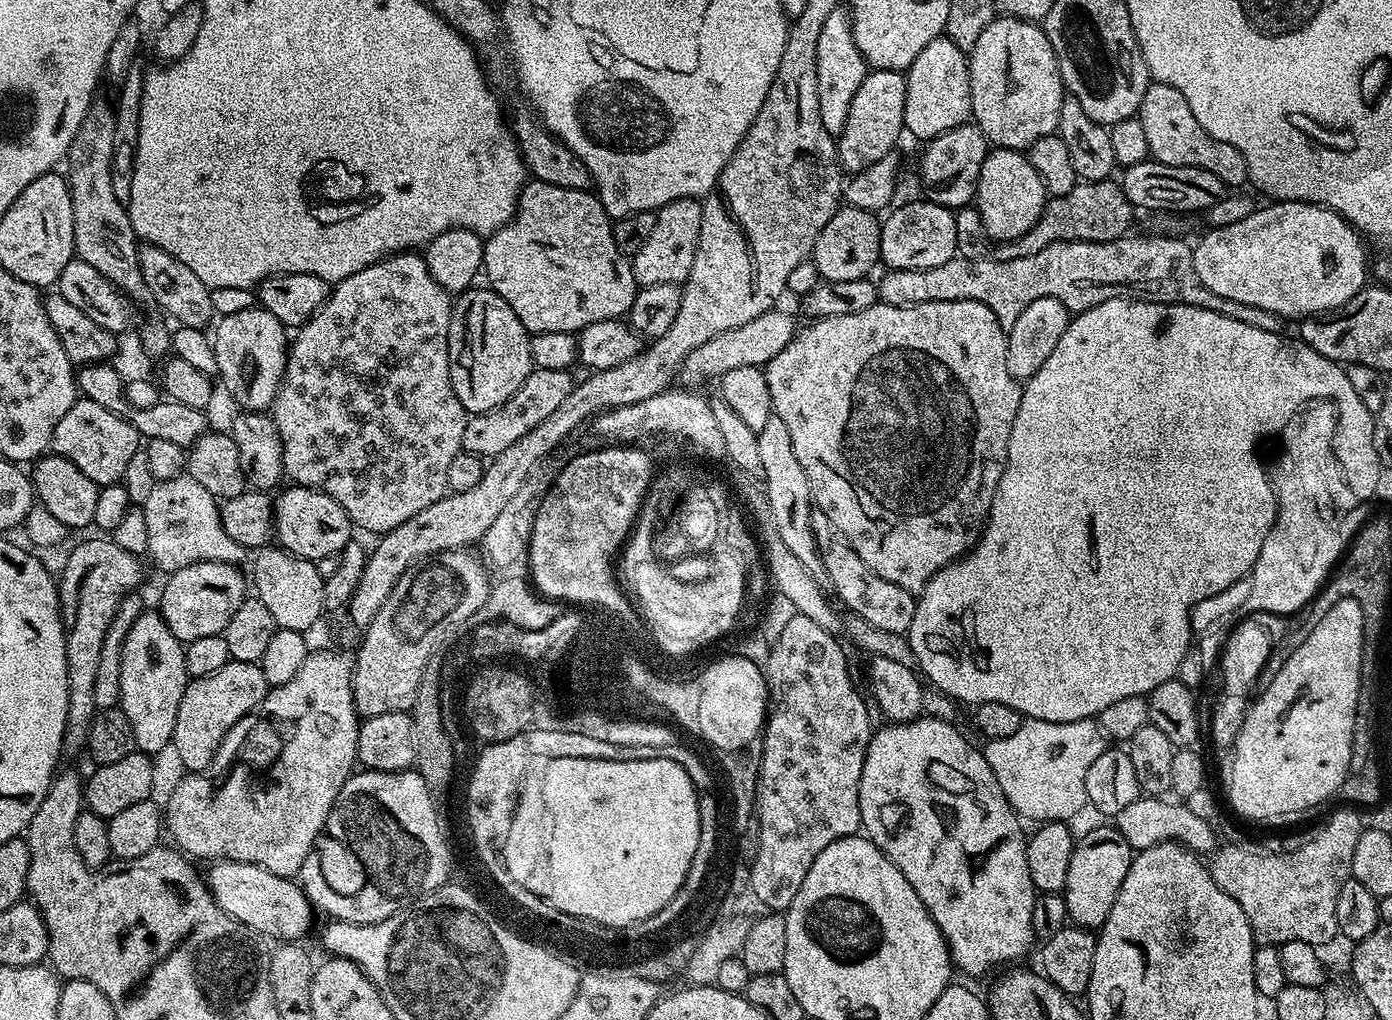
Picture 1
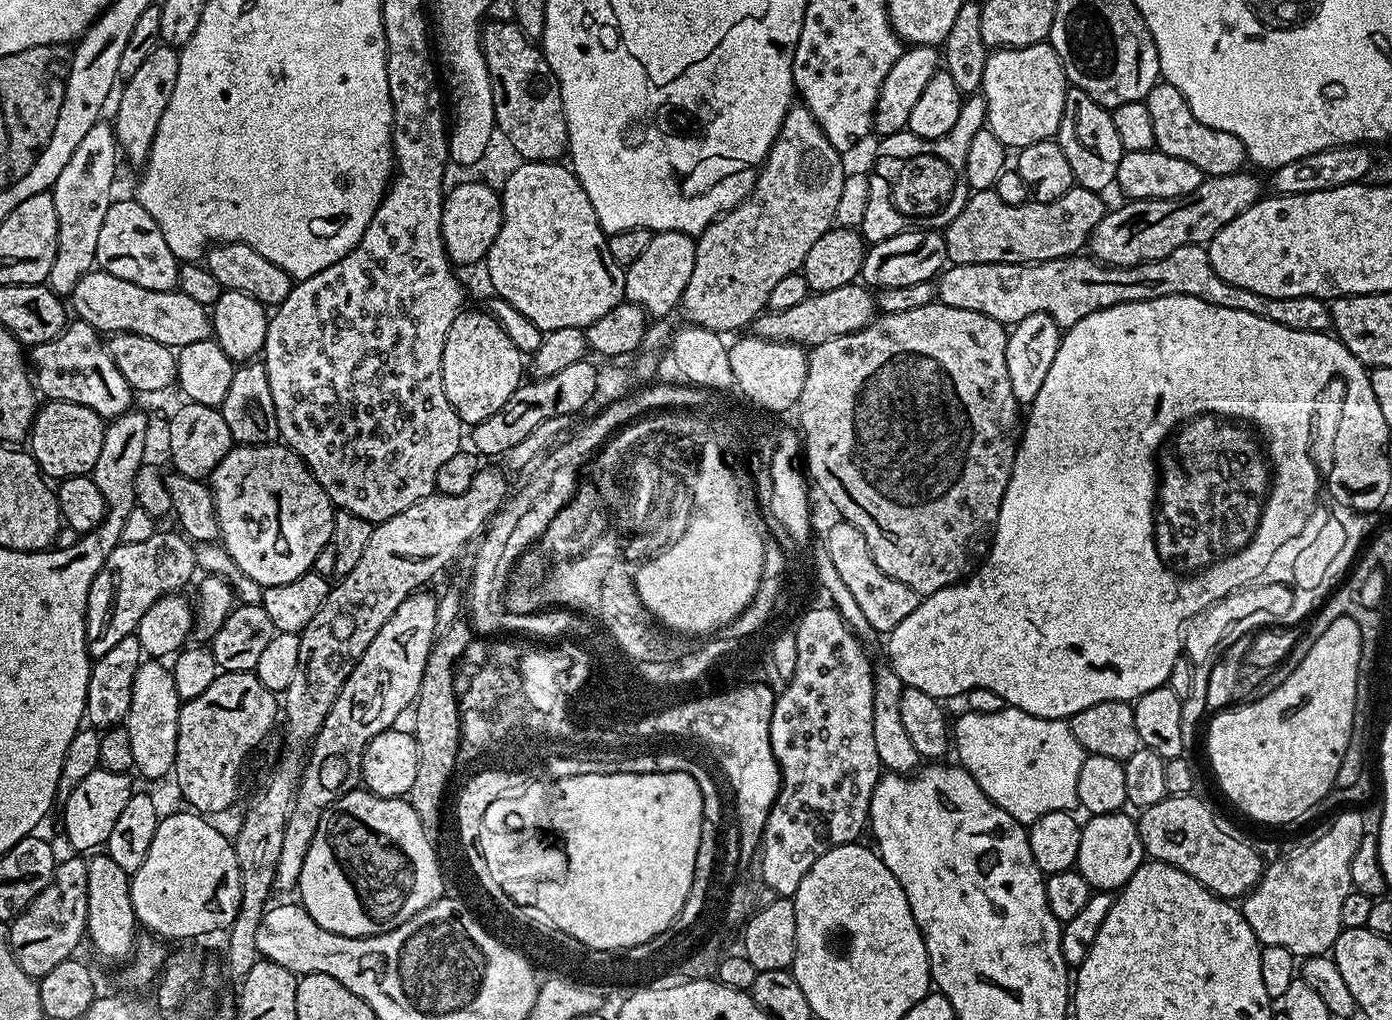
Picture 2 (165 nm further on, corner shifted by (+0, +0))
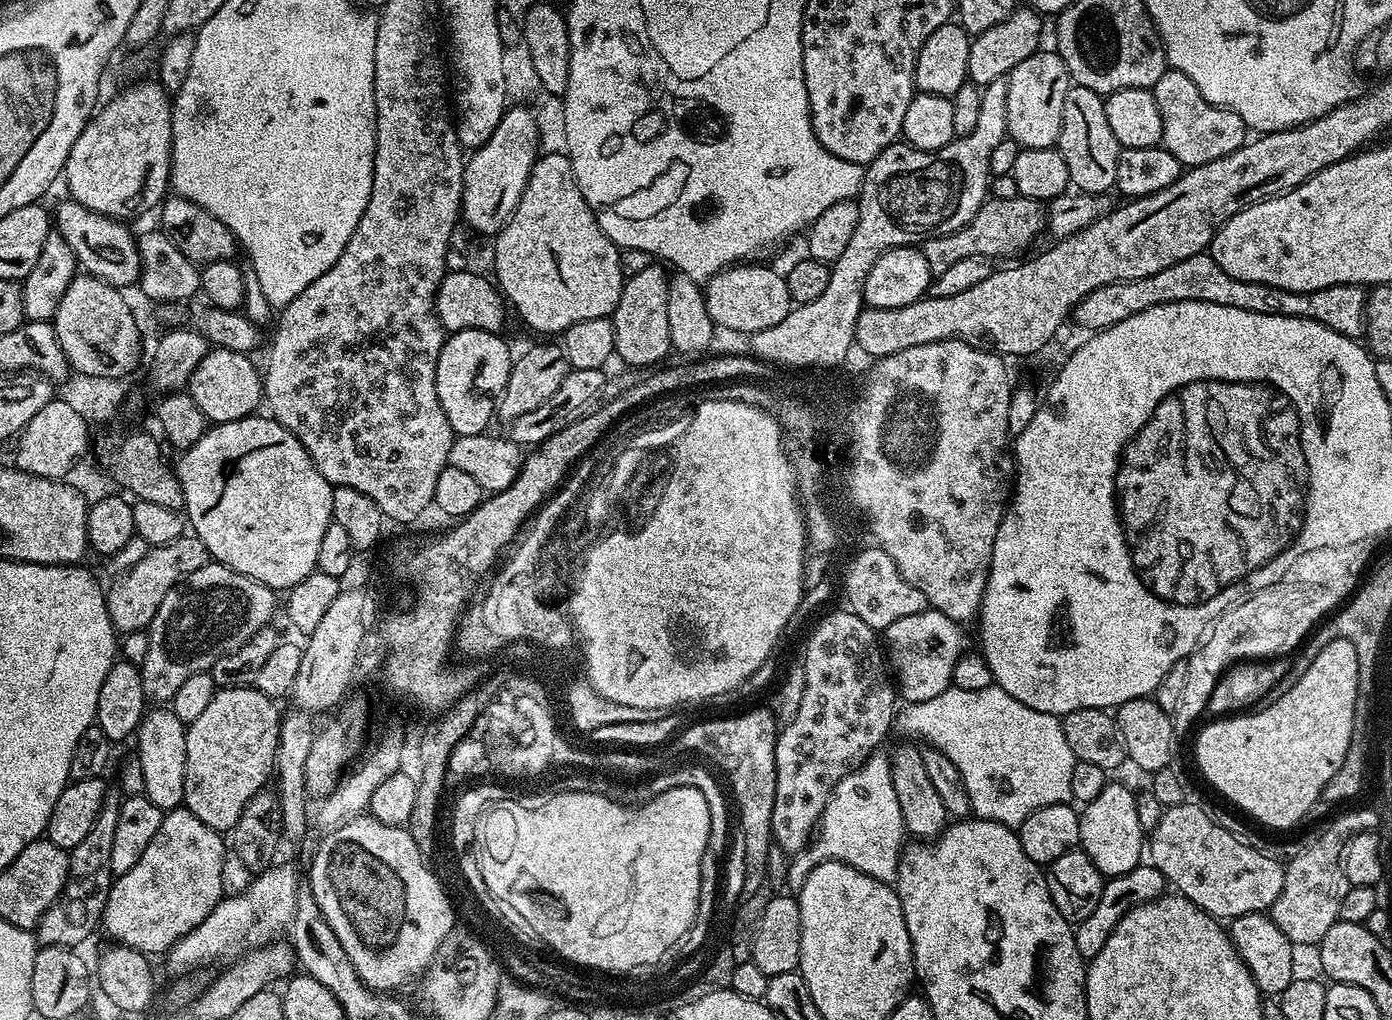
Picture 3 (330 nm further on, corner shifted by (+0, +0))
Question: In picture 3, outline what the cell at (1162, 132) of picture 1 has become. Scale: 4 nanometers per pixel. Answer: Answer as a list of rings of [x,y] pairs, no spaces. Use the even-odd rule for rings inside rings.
[[[1165,67],[1162,78],[1158,78],[1150,90],[1154,94],[1154,102],[1158,102],[1158,114],[1162,118],[1162,146],[1170,150],[1170,154],[1174,154],[1185,169],[1214,162],[1214,158],[1226,158],[1226,154],[1234,154],[1234,150],[1246,143],[1242,118],[1238,118],[1234,110],[1206,102],[1198,86],[1194,86],[1194,82],[1190,82],[1182,70]]]

